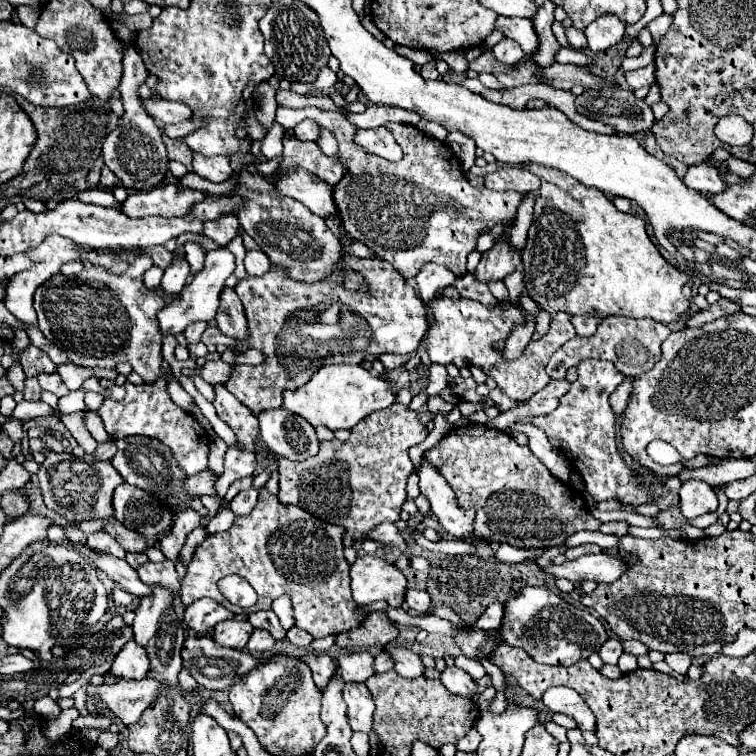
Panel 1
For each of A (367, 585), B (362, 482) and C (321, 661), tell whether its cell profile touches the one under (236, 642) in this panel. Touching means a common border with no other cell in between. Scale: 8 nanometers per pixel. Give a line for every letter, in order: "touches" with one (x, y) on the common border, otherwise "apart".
A: apart
B: apart
C: apart

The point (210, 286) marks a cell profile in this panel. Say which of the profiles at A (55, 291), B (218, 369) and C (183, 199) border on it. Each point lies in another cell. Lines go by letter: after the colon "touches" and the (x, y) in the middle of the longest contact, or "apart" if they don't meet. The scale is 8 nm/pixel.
A: touches (159, 321)
B: apart
C: apart

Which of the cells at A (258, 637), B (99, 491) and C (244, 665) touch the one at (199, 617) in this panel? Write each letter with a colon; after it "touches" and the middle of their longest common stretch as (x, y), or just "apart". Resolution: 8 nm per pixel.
A: apart
B: apart
C: touches (197, 637)

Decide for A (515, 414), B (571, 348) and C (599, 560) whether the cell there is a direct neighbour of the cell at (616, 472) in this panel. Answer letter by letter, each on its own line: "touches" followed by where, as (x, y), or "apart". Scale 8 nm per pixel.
A: touches (555, 407)
B: touches (605, 360)
C: apart

